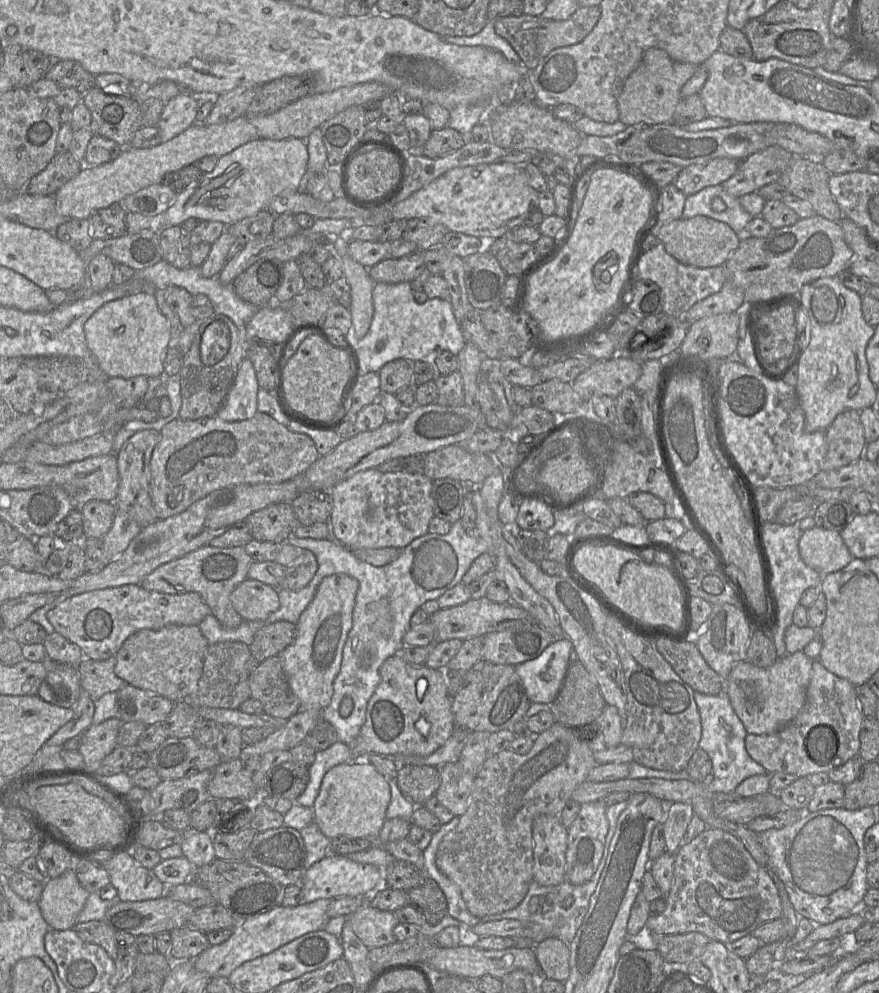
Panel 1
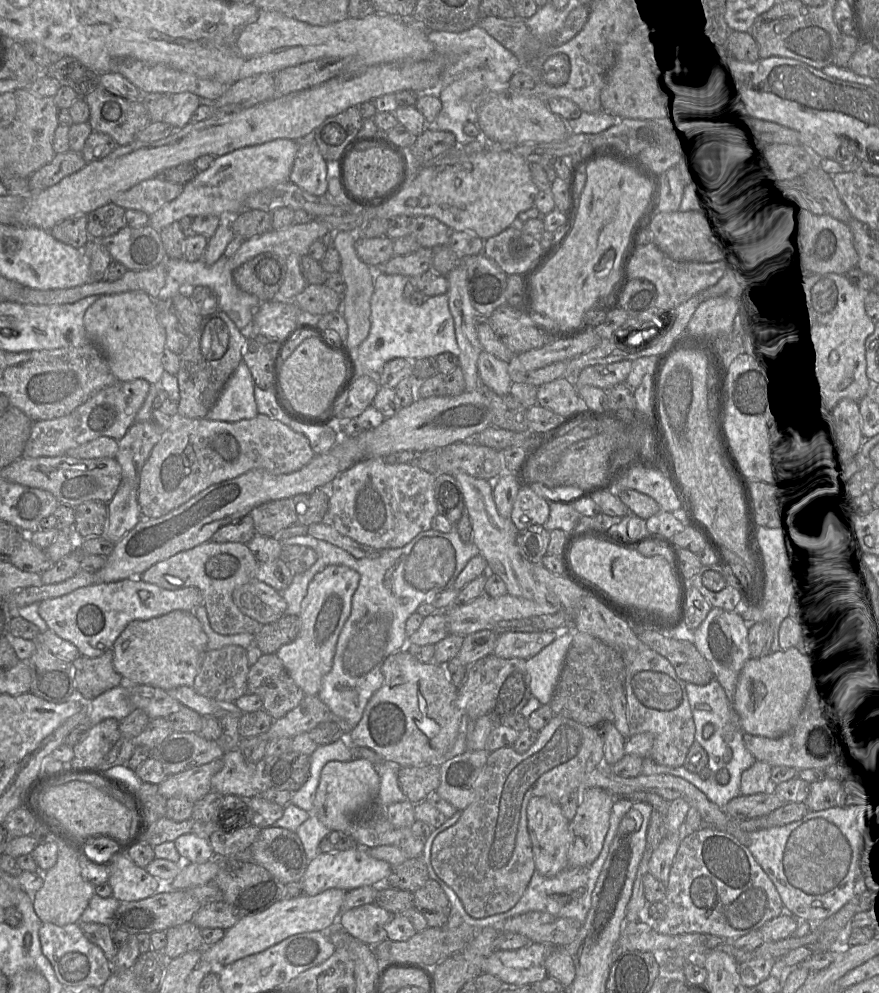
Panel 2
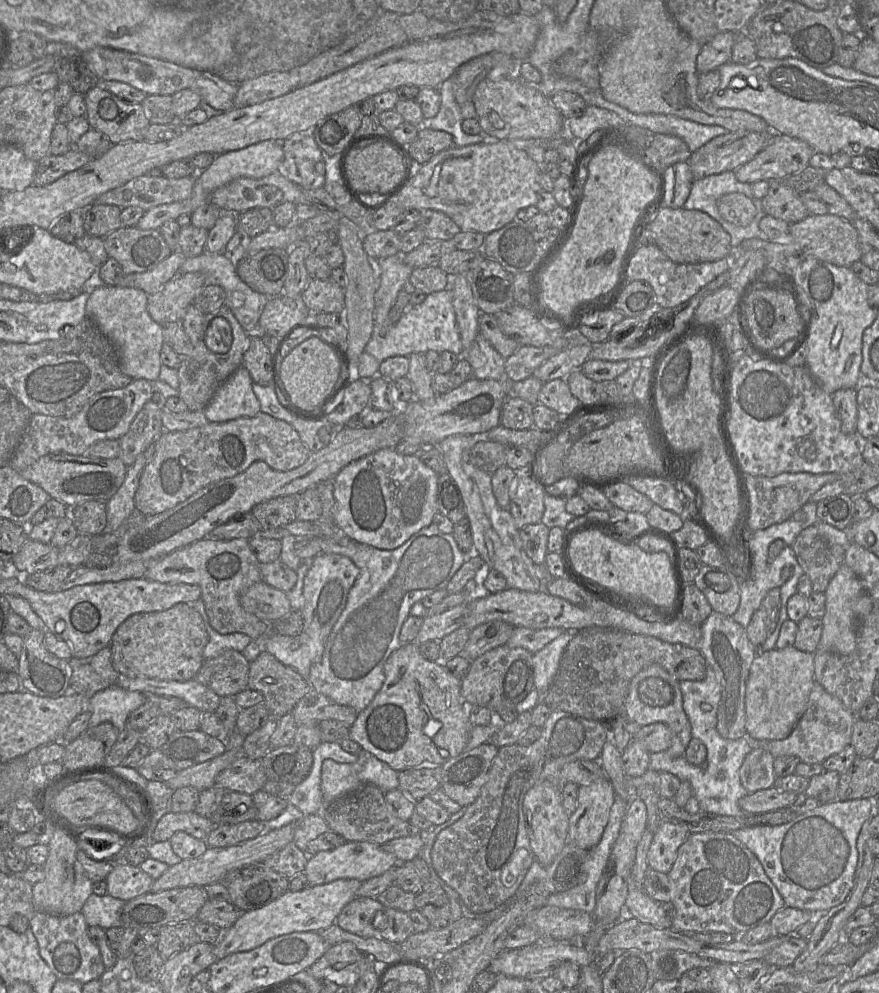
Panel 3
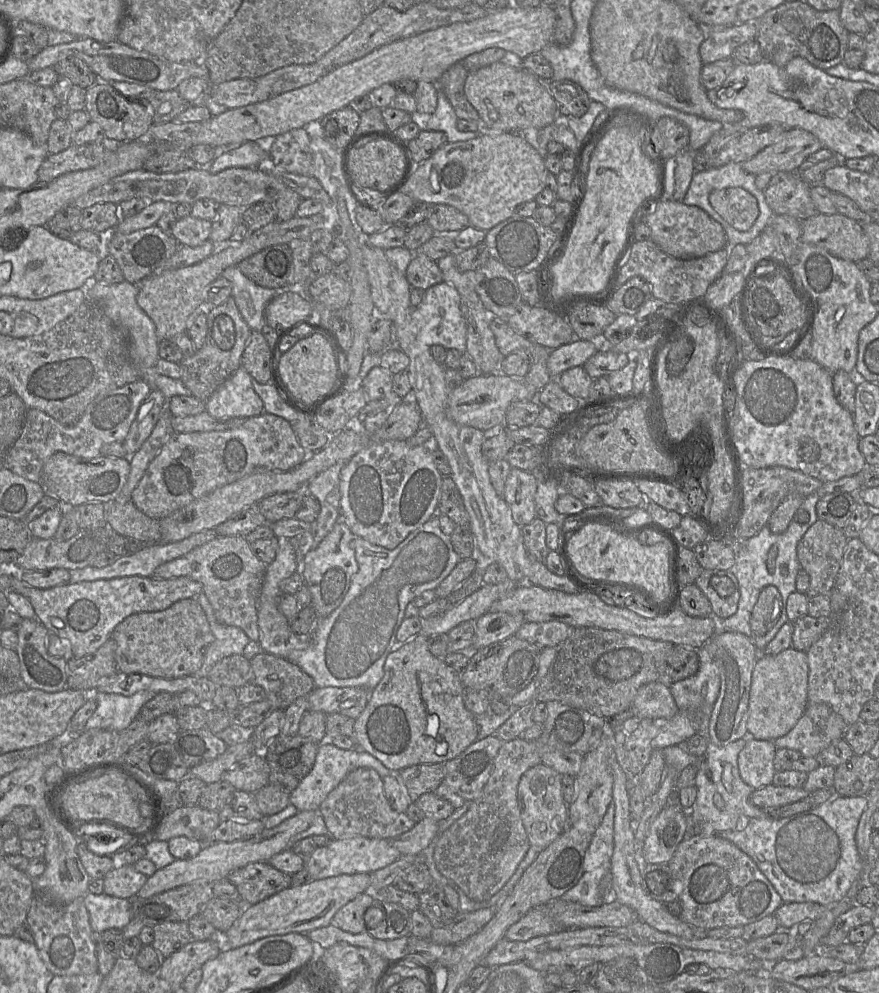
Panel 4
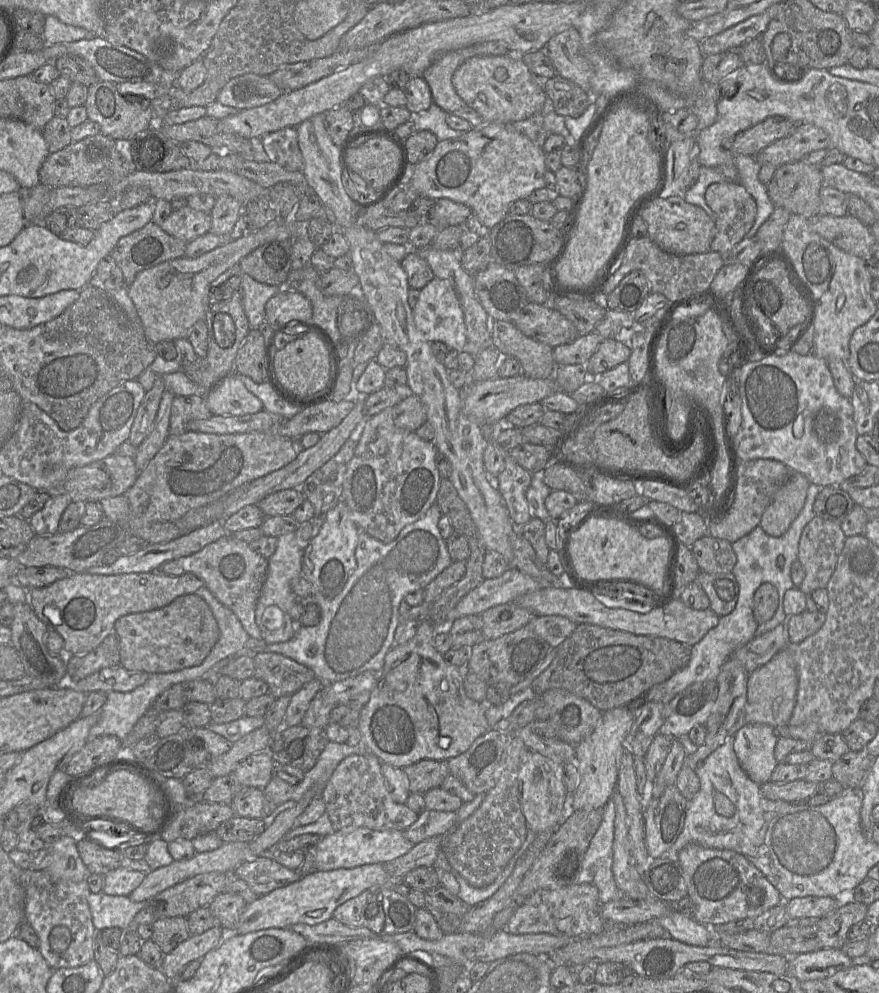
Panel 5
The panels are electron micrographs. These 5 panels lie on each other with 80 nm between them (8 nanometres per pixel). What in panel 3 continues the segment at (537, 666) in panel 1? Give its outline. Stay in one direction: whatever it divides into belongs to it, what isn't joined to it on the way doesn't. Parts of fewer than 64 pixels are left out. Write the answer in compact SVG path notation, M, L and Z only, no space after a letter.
M564 631L540 651L533 654L534 688L538 692L538 703L543 703L547 690L559 668L561 656L572 637L572 631Z

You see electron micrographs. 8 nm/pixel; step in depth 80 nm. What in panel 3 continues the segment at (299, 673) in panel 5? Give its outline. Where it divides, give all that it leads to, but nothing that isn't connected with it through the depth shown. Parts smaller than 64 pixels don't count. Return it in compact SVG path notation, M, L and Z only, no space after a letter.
M262 651L250 663L248 688L258 691L263 695L264 704L268 708L271 717L277 719L292 712L298 701L312 689L309 681L303 678L295 669L284 665L266 651Z

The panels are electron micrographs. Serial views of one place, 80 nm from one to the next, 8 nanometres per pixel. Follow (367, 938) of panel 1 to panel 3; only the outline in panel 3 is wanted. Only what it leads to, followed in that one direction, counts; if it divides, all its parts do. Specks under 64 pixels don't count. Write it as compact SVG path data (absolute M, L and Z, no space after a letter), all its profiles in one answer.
M355 897L347 904L335 923L343 930L363 938L381 939L381 932L372 925L377 912L384 912L385 907L376 898Z

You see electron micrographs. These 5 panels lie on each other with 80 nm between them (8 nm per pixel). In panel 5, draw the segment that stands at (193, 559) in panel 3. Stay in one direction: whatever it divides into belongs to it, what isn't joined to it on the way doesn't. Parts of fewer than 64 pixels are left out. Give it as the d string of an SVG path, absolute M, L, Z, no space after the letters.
M227 534L194 554L165 562L157 571L170 576L191 573L200 578L215 598L234 612L249 636L264 643L256 623L256 607L268 563L268 559L256 553L249 543Z

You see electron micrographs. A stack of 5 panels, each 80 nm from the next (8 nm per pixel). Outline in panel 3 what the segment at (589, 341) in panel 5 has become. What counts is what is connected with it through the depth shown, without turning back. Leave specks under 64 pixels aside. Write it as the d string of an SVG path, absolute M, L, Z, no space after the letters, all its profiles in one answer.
M582 344L566 348L536 368L532 376L542 383L558 378L566 379L572 371L580 369L589 359L593 346Z

